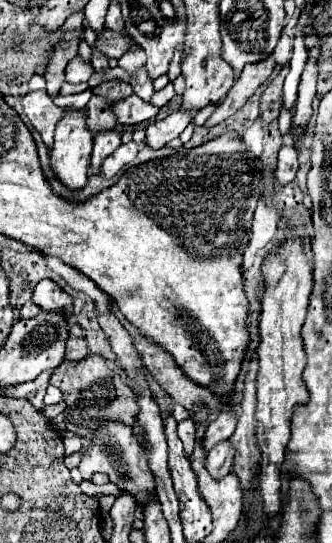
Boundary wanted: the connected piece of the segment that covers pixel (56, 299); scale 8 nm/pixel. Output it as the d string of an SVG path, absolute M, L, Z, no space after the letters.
M41 280L35 286L33 298L31 298L41 310L63 310L65 318L71 318L73 314L73 302L67 292L63 292L53 280Z

